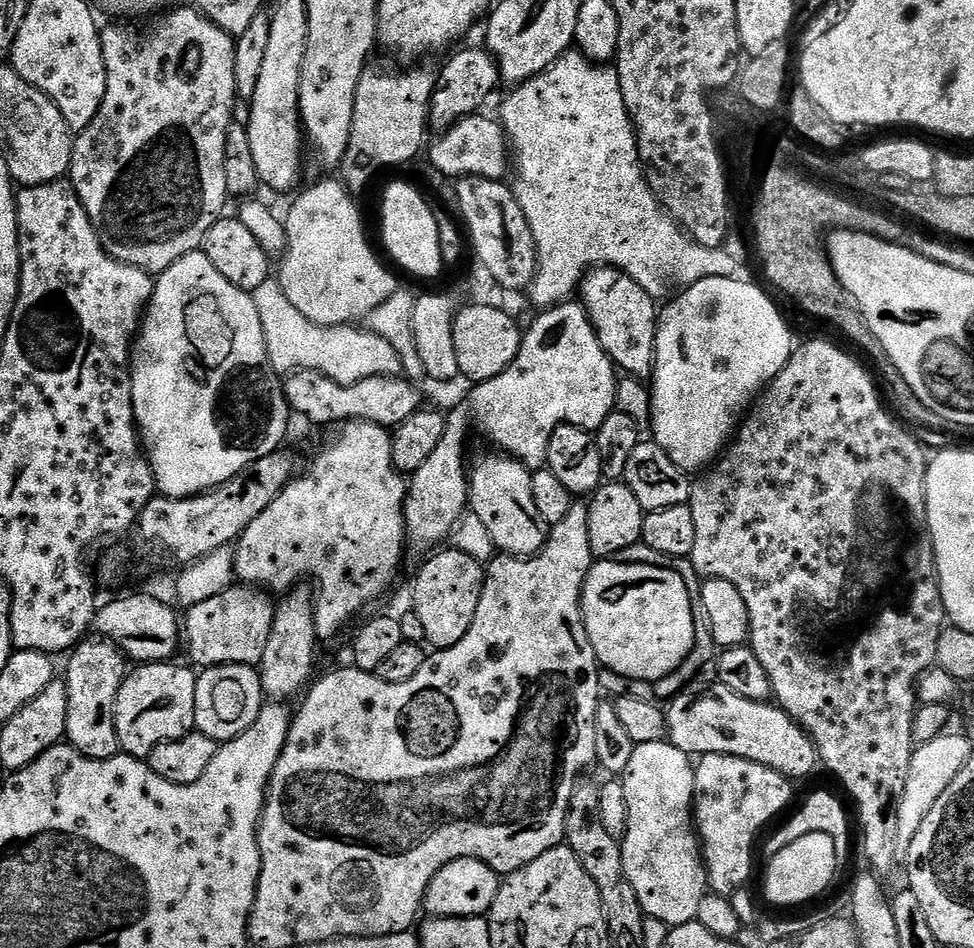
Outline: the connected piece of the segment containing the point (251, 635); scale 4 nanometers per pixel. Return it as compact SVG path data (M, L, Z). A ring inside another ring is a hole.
M233 586L222 590L222 594L214 594L214 598L198 602L198 606L183 613L183 651L184 648L188 651L193 660L191 663L200 670L223 664L259 666L262 654L266 654L266 642L270 642L277 607L277 601L256 586Z

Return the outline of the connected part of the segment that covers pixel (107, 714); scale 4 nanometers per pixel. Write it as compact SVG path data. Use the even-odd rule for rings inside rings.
M88 638L77 644L67 657L68 676L63 677L68 695L66 740L83 756L95 760L109 760L122 752L116 729L116 703L126 675L126 657L112 641L92 639Z

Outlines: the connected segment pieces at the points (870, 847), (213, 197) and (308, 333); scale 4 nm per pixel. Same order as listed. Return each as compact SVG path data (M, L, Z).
M808 340L804 345L797 347L785 368L772 379L766 391L751 405L746 419L739 425L734 439L727 445L726 451L697 479L692 486L692 498L690 507L694 514L694 550L690 557L694 570L704 580L725 580L742 594L742 602L746 602L746 610L750 614L750 647L758 662L762 662L762 670L772 683L772 696L775 703L790 717L795 724L799 724L804 732L811 738L812 745L816 748L816 754L821 765L825 764L834 775L840 779L842 787L848 791L850 799L856 803L856 812L860 815L860 828L864 831L864 856L868 859L868 864L873 873L881 874L892 863L898 859L896 851L896 835L898 834L898 802L902 802L902 790L906 790L906 774L910 774L910 762L914 745L912 742L912 723L914 714L918 707L918 697L916 695L916 685L920 682L920 676L923 672L936 664L936 651L938 650L938 638L940 633L946 627L946 617L944 615L944 603L940 593L940 579L936 569L936 555L932 545L932 536L928 532L928 511L926 510L926 474L930 463L929 457L924 457L924 448L903 428L905 425L891 411L884 409L884 404L880 401L880 396L876 393L876 384L872 381L872 376L851 356L848 352L843 352L836 344L831 344L828 340Z
M177 6L171 10L161 11L159 14L153 15L151 18L145 19L143 22L112 22L109 28L105 27L100 34L102 42L102 58L106 62L106 98L102 98L102 106L98 110L98 114L94 118L94 122L90 122L90 126L86 126L86 130L82 130L75 137L72 145L72 170L70 173L70 183L74 186L74 190L78 194L78 198L82 202L82 206L86 210L86 214L90 218L92 227L100 234L100 241L108 255L113 256L118 262L129 264L130 266L138 266L142 270L159 274L165 272L174 262L178 262L186 254L197 251L203 245L206 234L210 230L210 226L214 226L214 222L218 222L225 215L224 207L230 203L228 195L228 187L226 186L226 134L230 130L230 126L234 122L232 111L238 105L238 97L236 87L234 86L234 50L236 49L236 41L233 37L226 34L226 30L222 30L218 26L214 26L214 22L210 22L210 18L206 18L194 6Z
M275 279L262 282L262 286L258 286L252 293L252 301L254 306L258 306L258 314L262 318L268 363L277 373L318 370L318 374L326 374L326 378L339 384L353 384L362 378L400 376L403 373L403 364L396 350L378 333L364 326L360 328L351 324L339 324L331 328L310 322L306 314L290 306L290 298L286 298Z

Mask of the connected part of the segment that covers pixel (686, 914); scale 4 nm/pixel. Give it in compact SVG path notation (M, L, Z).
M662 739L658 742L637 744L634 754L630 754L630 766L626 766L622 779L624 781L624 789L626 790L626 810L628 811L628 829L622 841L622 858L624 859L626 878L630 882L630 886L634 886L634 894L638 894L640 909L644 911L645 916L658 918L669 926L693 923L698 914L698 906L702 906L702 898L709 891L708 872L704 869L704 857L698 833L694 827L694 797L696 795L694 782L696 781L696 769L693 761L687 752L678 750L667 739Z

